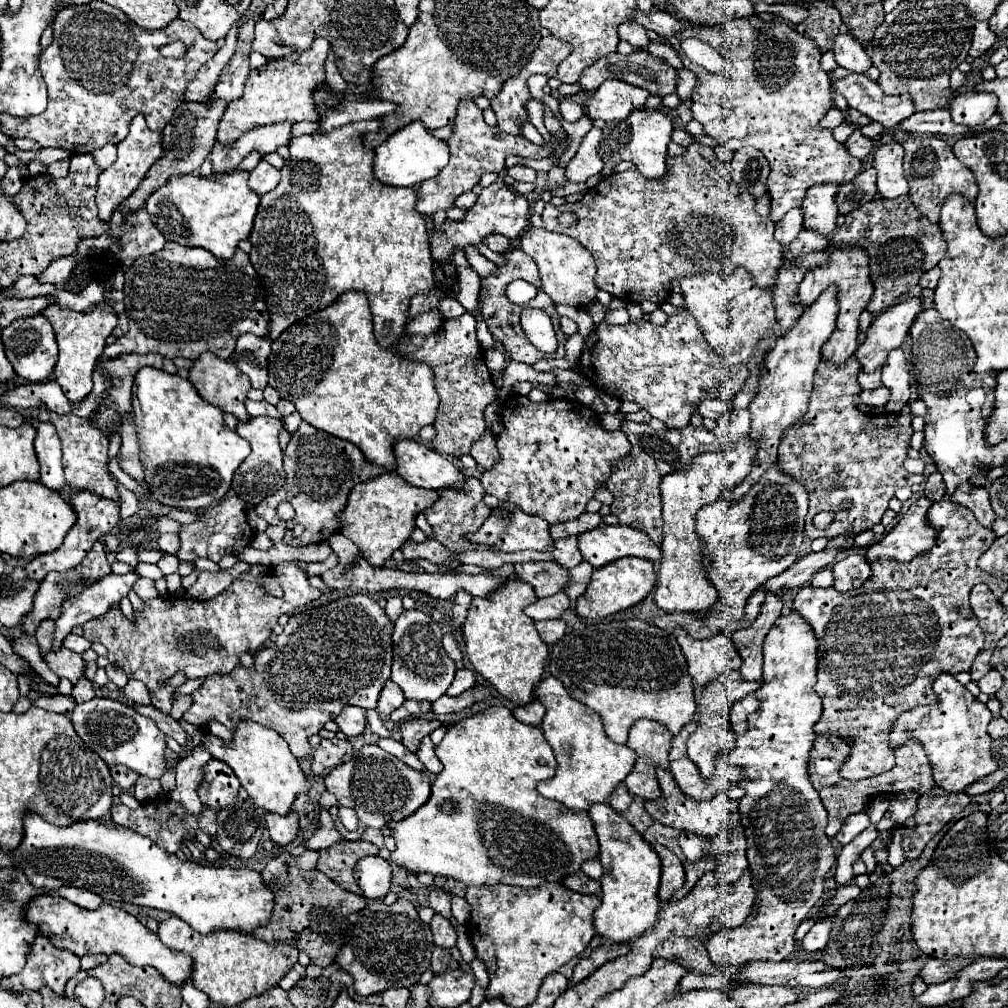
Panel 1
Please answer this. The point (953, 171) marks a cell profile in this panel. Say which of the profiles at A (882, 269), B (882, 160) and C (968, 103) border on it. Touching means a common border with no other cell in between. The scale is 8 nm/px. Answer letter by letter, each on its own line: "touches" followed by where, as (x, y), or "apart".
A: touches (925, 215)
B: touches (903, 167)
C: apart

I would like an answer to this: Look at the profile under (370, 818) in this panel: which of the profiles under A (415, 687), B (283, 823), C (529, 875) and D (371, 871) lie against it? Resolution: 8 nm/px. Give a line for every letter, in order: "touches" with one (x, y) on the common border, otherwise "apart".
A: apart
B: apart
C: touches (414, 811)
D: apart

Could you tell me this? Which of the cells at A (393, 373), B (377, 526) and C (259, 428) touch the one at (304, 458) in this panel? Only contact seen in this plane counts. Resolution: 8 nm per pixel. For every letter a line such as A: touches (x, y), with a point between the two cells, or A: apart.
A: touches (344, 440)
B: touches (349, 494)
C: touches (284, 472)

